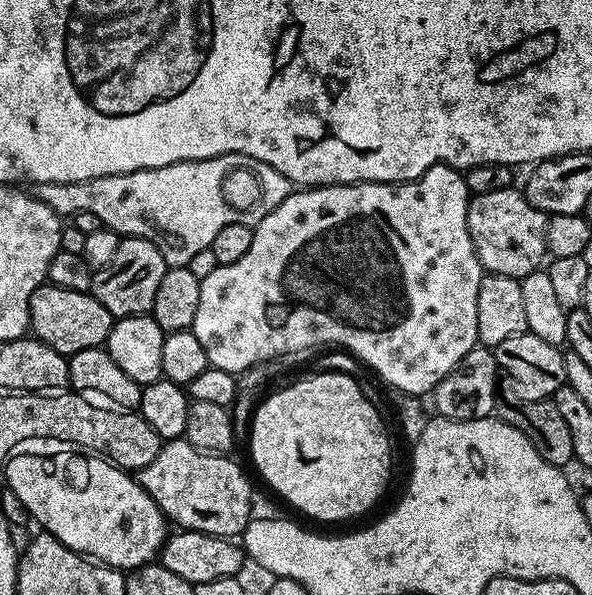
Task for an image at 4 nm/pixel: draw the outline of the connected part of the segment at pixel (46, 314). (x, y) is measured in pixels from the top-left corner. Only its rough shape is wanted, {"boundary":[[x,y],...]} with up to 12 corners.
{"boundary":[[43,285],[30,331],[67,357],[115,322],[90,291]]}

